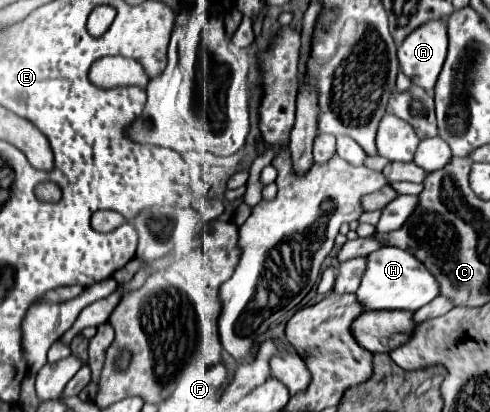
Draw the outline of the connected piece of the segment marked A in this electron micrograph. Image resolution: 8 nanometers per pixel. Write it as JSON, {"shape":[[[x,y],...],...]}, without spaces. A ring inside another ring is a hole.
{"shape":[[[446,18],[430,20],[416,28],[400,46],[398,60],[402,72],[414,84],[432,90],[448,52],[448,22]]]}

